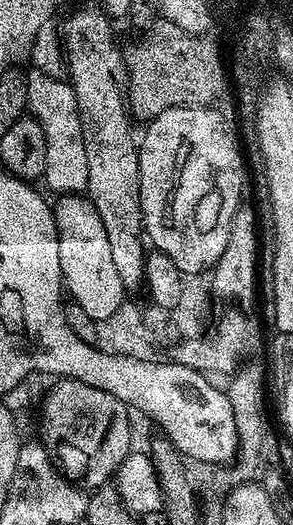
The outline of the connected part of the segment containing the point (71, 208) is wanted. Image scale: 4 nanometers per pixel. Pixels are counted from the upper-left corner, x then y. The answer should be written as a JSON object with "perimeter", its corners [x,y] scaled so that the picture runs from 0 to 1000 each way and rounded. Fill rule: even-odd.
{"perimeter":[[[215,371],[201,385],[184,385],[188,432],[195,436],[195,486],[208,493],[215,539],[239,571],[276,577],[276,587],[317,610],[345,610],[379,600],[427,573],[427,552],[413,528],[399,524],[399,509],[386,503],[372,472],[372,453],[358,450],[358,432],[345,425],[345,410],[331,410],[331,394],[317,394],[307,375],[294,371]]]}

